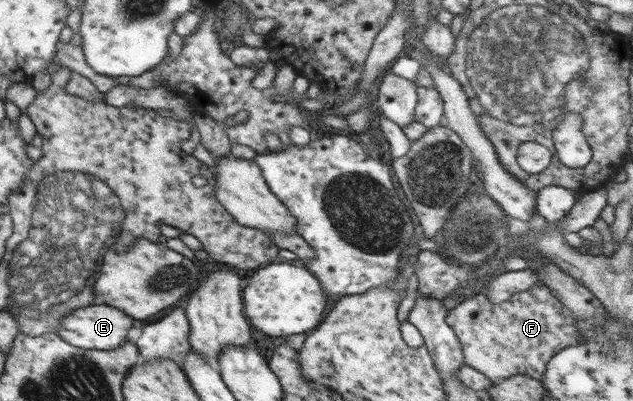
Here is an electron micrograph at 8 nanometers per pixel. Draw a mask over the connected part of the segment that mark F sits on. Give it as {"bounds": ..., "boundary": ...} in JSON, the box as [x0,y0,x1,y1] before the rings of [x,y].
{"bounds":[445,281,582,382],"boundary":[[[542,281],[498,303],[490,302],[488,294],[479,288],[450,310],[445,321],[460,340],[463,364],[478,370],[492,382],[519,374],[541,380],[554,355],[582,341],[577,321],[572,316],[563,316],[562,307],[560,299]]]}

